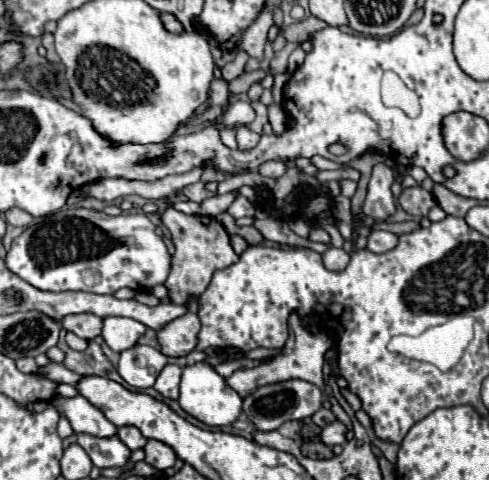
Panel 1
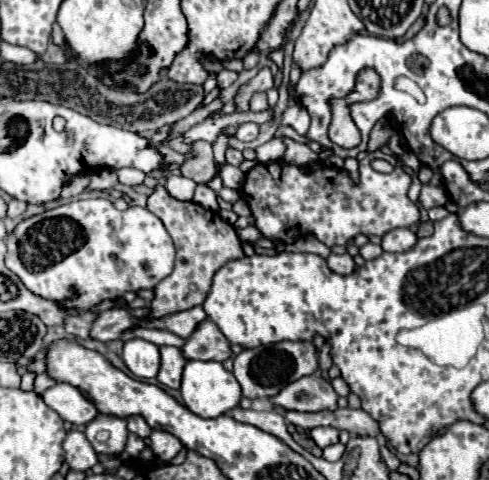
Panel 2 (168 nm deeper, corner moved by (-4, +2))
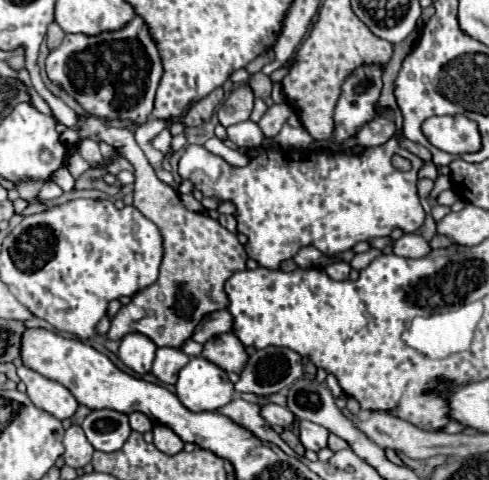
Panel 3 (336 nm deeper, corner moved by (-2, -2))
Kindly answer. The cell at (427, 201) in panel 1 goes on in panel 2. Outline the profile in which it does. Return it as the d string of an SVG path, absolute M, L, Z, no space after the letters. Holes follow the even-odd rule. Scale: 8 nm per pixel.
M425 184L425 186L421 188L419 206L425 208L425 210L443 206L447 200L449 200L449 196L447 196L447 192L445 192L443 186L429 186L429 184Z

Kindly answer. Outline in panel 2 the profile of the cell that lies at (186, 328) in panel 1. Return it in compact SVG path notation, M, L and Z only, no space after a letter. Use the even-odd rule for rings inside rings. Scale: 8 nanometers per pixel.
M203 320L193 334L181 346L181 352L187 360L217 360L223 362L231 356L229 342L221 336L219 328L211 320Z

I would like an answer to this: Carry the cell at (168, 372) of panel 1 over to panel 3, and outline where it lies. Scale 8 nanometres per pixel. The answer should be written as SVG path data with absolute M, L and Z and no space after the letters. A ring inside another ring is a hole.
M157 348L151 372L165 384L175 384L179 370L187 364L189 356L181 348Z

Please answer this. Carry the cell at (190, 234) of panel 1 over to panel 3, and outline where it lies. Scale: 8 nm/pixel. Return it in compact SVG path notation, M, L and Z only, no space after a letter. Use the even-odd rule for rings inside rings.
M79 116L77 134L81 138L93 138L97 142L107 142L109 146L115 146L117 152L121 152L133 164L135 168L133 206L145 218L149 218L163 236L163 262L157 282L139 290L129 304L121 306L121 310L111 322L107 338L121 340L129 332L141 332L147 338L151 338L157 346L181 348L193 336L197 324L207 314L229 306L229 298L223 286L235 272L245 270L247 262L245 248L241 246L237 236L225 230L217 220L181 206L177 192L155 176L143 150L137 146L131 130L107 126L91 116Z

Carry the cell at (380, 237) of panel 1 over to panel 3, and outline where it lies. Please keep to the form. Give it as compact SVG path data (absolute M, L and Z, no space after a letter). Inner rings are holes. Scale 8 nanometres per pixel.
M403 234L399 240L395 240L393 250L397 256L403 256L403 258L423 258L431 252L431 246L419 234Z

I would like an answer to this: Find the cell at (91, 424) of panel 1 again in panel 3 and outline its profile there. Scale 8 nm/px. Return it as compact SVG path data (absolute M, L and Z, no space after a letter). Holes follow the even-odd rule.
M25 366L17 368L17 376L21 378L21 382L25 382L27 396L31 398L31 402L37 408L43 408L43 410L51 412L59 420L71 418L75 414L79 404L63 384L59 384L55 380L49 380L49 378L41 376L39 372L29 370Z

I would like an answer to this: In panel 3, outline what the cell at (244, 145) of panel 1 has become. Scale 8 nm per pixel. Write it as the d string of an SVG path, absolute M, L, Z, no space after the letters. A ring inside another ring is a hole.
M245 120L239 124L227 126L227 138L233 144L237 144L239 148L259 148L265 140L265 134L261 132L261 128L255 122Z

